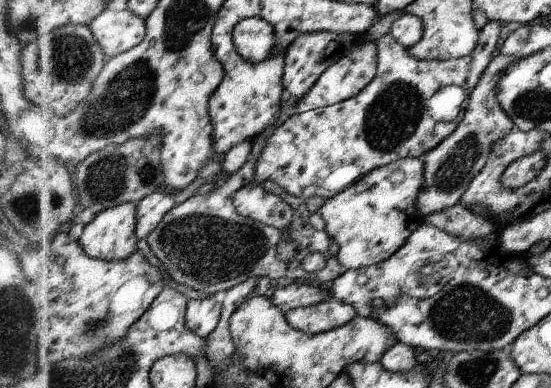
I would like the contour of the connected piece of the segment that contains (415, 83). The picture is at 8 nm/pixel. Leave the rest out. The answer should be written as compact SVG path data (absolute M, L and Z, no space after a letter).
M489 21L480 31L480 42L472 54L452 60L416 60L410 56L398 39L386 34L375 42L378 48L377 71L374 80L348 100L288 118L268 140L260 160L256 162L256 184L274 180L284 186L295 197L306 200L312 196L329 199L336 196L354 182L381 166L396 162L398 159L422 158L424 153L434 150L458 128L467 112L467 102L480 77L486 72L492 60L492 53L501 38L502 22Z

